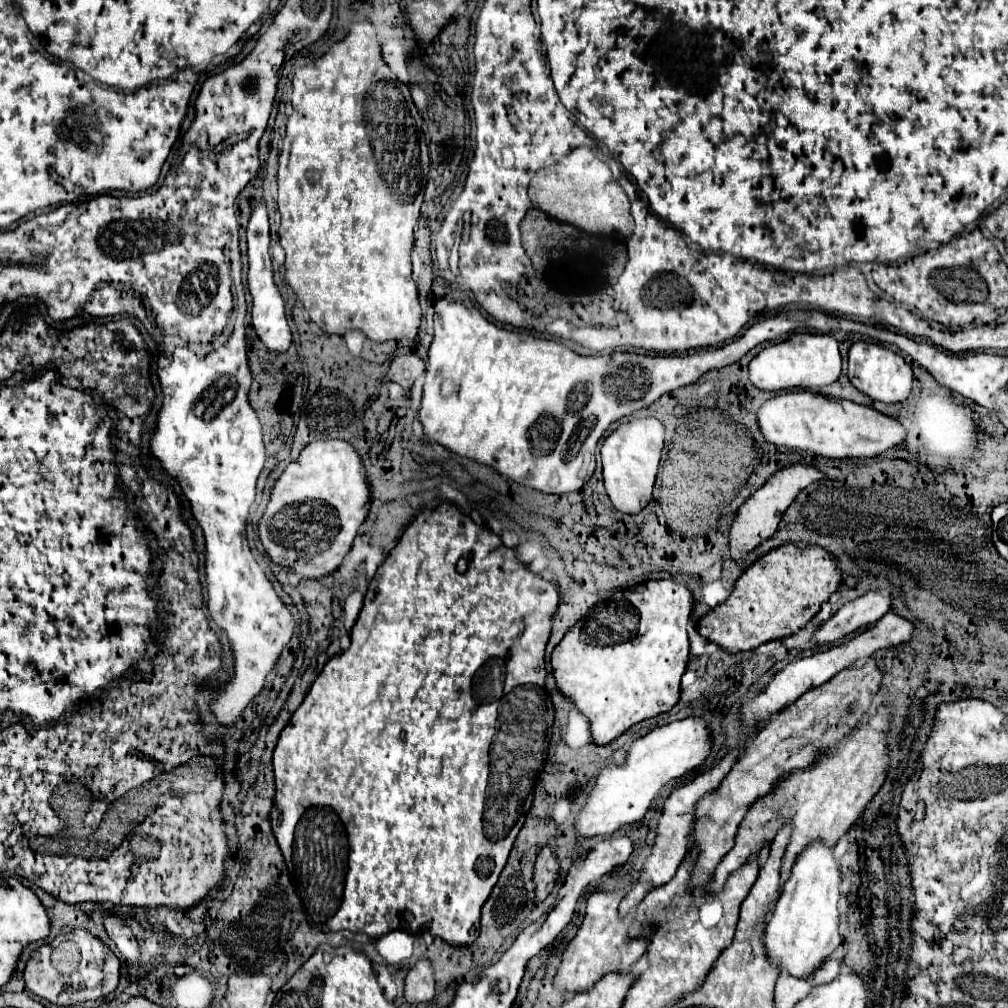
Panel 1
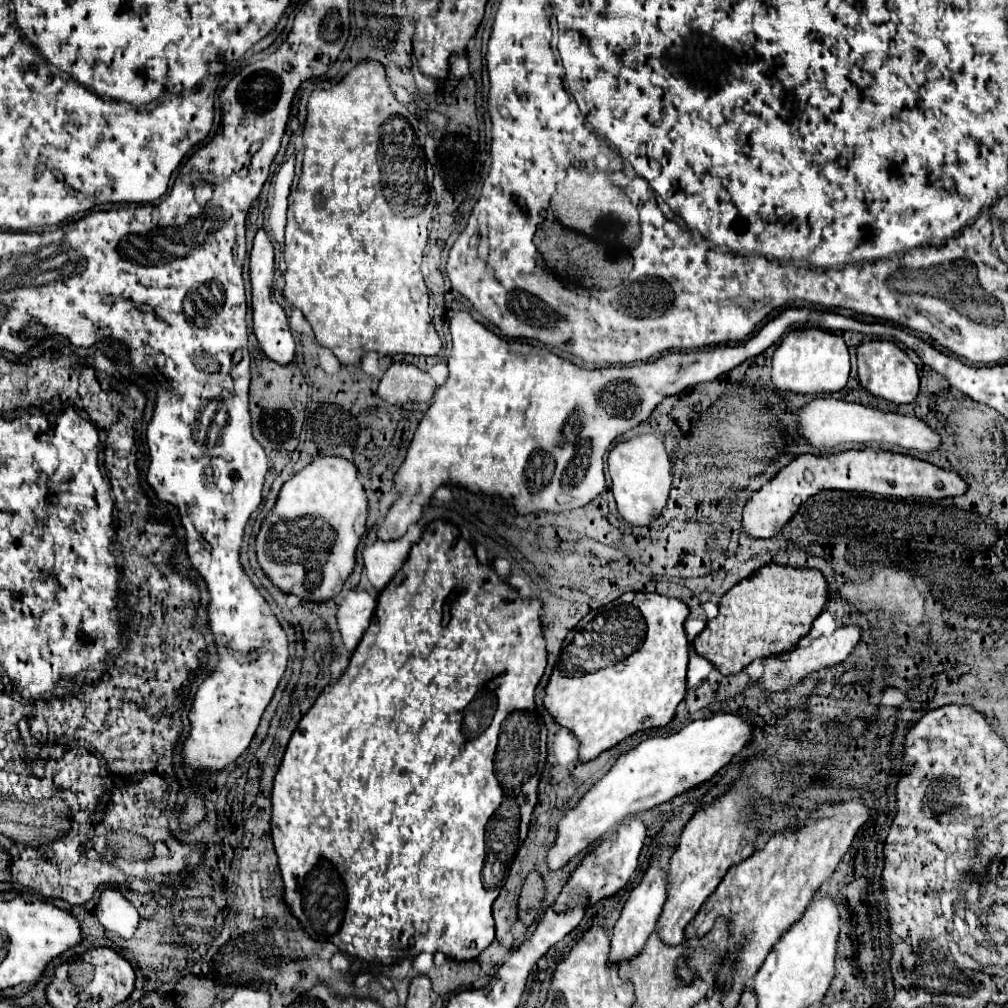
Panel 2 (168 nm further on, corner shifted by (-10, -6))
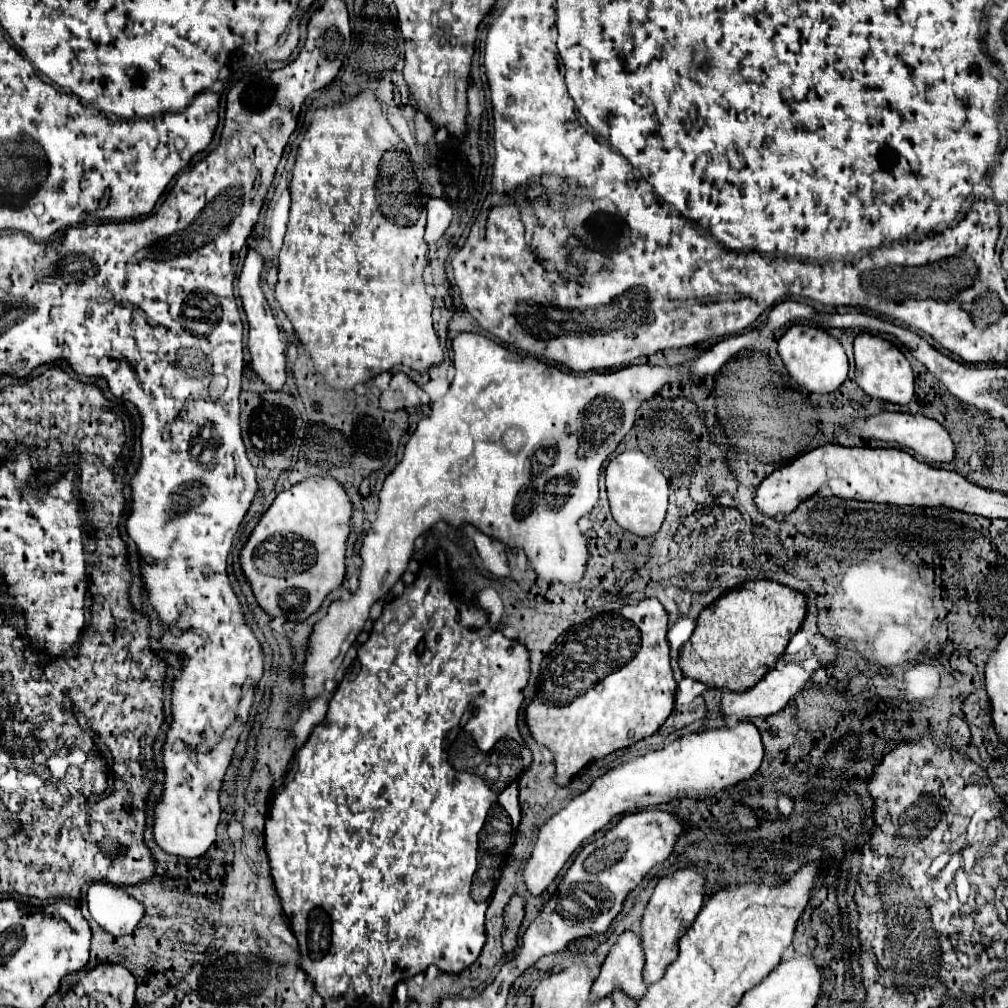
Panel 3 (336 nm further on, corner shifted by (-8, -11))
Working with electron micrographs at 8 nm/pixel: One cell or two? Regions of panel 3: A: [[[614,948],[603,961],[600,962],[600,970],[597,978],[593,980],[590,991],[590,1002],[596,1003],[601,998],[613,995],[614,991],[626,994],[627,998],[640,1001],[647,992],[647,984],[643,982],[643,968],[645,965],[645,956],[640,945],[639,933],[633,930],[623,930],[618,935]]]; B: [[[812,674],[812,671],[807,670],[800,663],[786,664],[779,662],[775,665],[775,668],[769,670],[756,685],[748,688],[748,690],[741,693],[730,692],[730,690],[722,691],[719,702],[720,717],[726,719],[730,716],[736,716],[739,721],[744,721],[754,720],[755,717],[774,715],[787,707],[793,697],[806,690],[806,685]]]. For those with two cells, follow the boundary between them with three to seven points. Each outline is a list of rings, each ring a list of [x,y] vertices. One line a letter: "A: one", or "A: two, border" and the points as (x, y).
A: one
B: one

